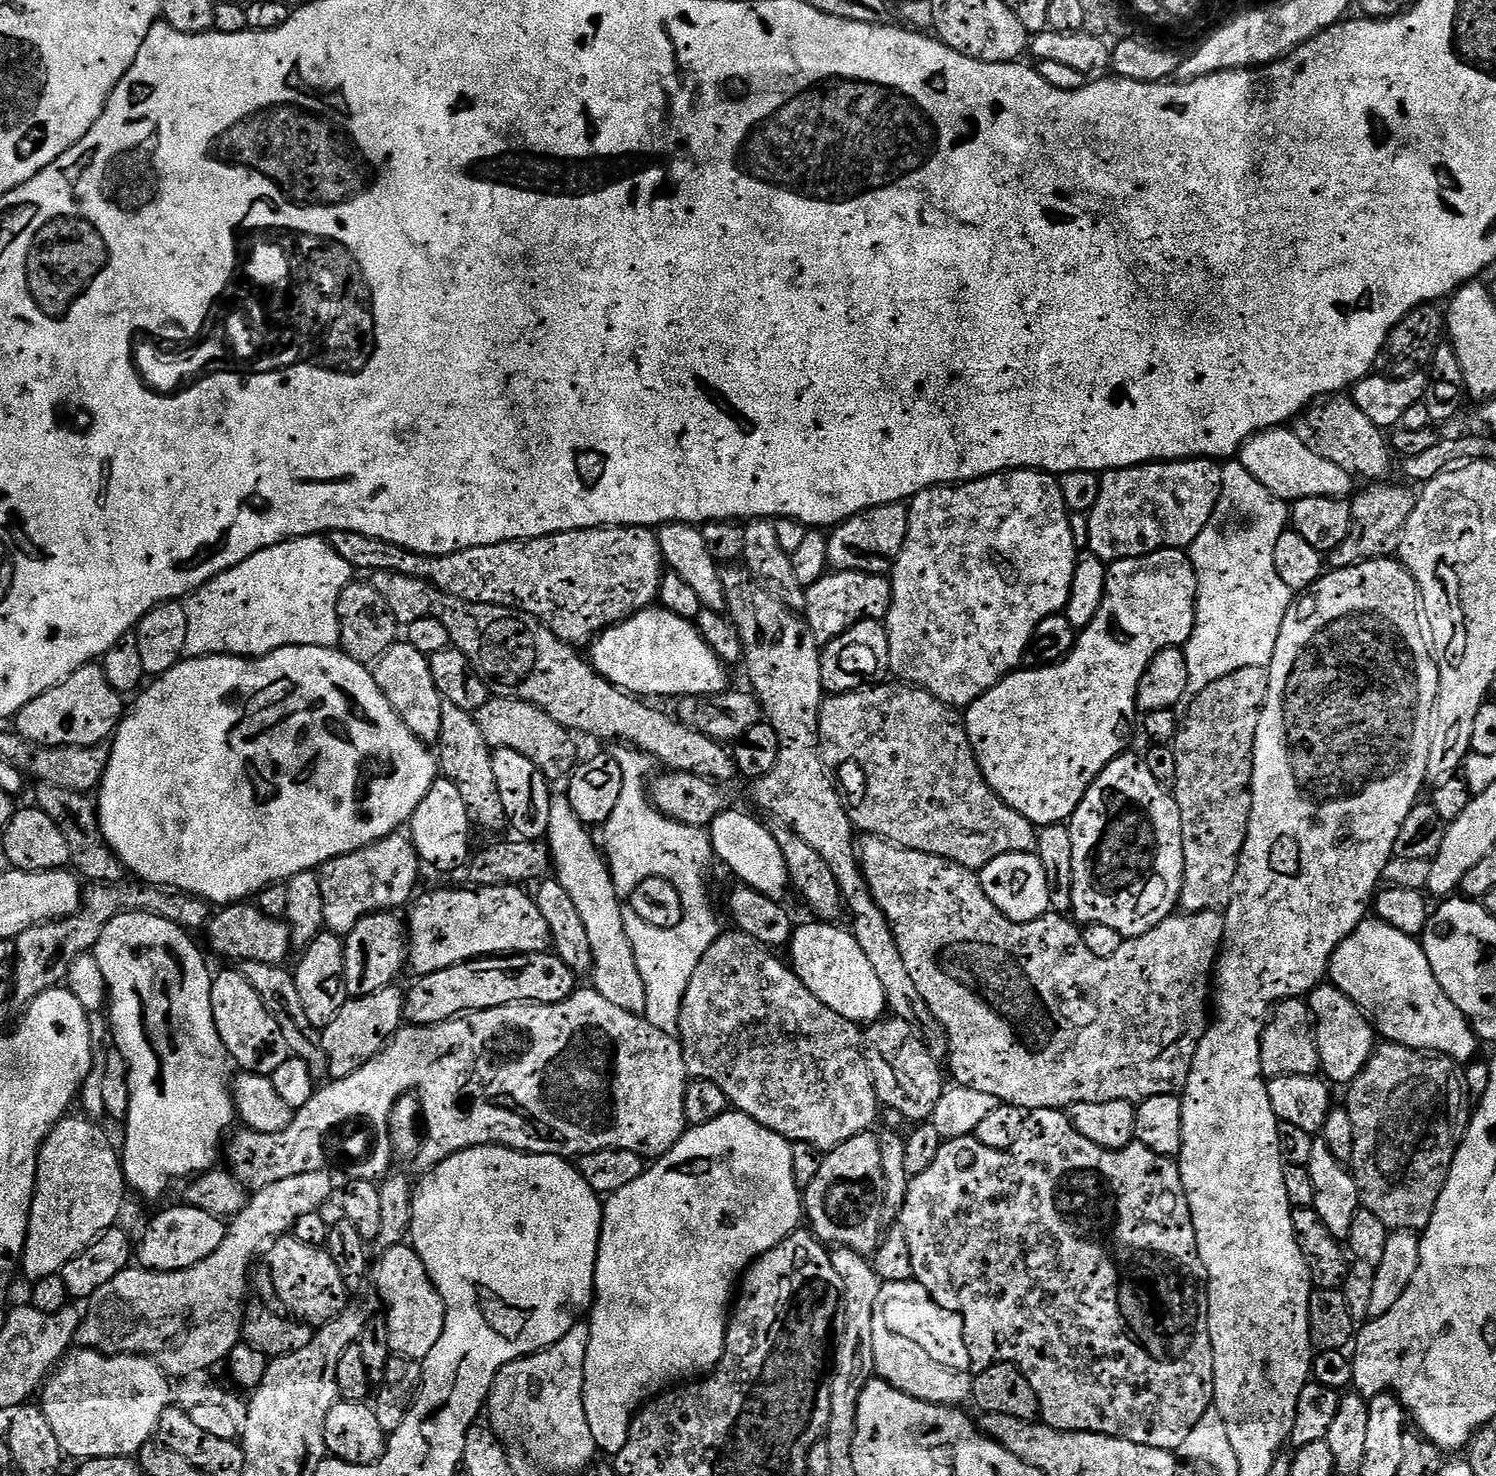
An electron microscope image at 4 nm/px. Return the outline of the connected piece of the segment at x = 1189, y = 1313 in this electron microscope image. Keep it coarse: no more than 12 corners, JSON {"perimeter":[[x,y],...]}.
{"perimeter":[[1033,1108],[898,1227],[1039,1419],[1175,1453],[1213,1407],[1180,1165]]}

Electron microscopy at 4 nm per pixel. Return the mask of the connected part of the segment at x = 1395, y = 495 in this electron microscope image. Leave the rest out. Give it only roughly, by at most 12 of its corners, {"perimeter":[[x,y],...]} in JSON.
{"perimeter":[[1372,484],[1357,491],[1333,569],[1400,551],[1417,493]]}

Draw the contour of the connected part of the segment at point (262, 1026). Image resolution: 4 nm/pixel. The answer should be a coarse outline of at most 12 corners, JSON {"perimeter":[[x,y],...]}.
{"perimeter":[[243,971],[216,972],[214,1026],[245,1073],[290,1055]]}

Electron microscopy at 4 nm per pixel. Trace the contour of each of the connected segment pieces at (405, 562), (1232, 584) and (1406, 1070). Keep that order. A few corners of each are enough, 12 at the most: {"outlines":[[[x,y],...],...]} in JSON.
{"outlines":[[[651,528],[423,556],[353,532],[354,570],[517,608],[591,645],[653,607]],[[1239,461],[1190,549],[1189,697],[1267,668],[1289,505]],[[1384,1042],[1346,1092],[1362,1207],[1423,1233],[1465,1143],[1449,1056]]]}

